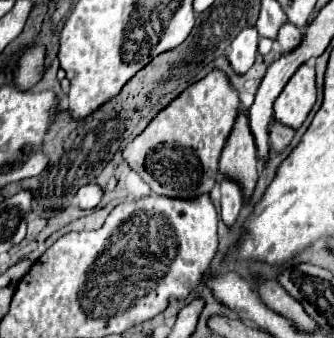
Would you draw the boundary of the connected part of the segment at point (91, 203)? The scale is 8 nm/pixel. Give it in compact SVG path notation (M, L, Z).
M89 183L89 185L83 185L79 191L77 191L77 195L75 195L75 203L77 203L77 207L81 207L81 209L95 209L97 205L99 205L99 201L101 201L101 189L99 189L99 185L95 185L95 183Z

